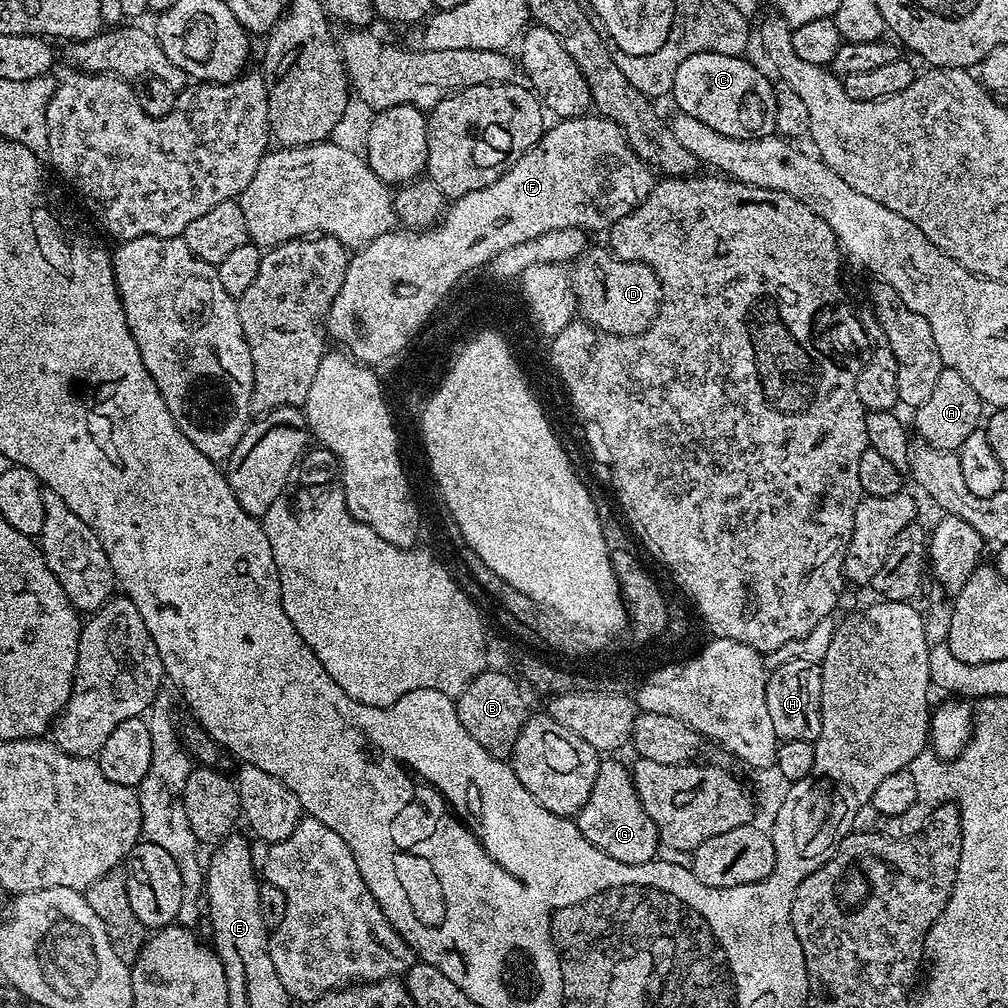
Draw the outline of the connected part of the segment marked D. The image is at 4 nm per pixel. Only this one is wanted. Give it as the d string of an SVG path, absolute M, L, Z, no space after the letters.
M607 247L585 248L574 262L570 281L579 319L591 324L597 332L637 336L645 332L660 313L660 280L656 272L645 264L619 260Z

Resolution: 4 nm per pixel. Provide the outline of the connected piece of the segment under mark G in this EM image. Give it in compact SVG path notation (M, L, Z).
M616 758L601 759L594 790L590 790L586 806L582 806L574 819L586 842L598 846L598 850L610 854L610 858L618 858L618 862L627 864L645 864L656 859L660 835L636 794L629 765L612 759Z

